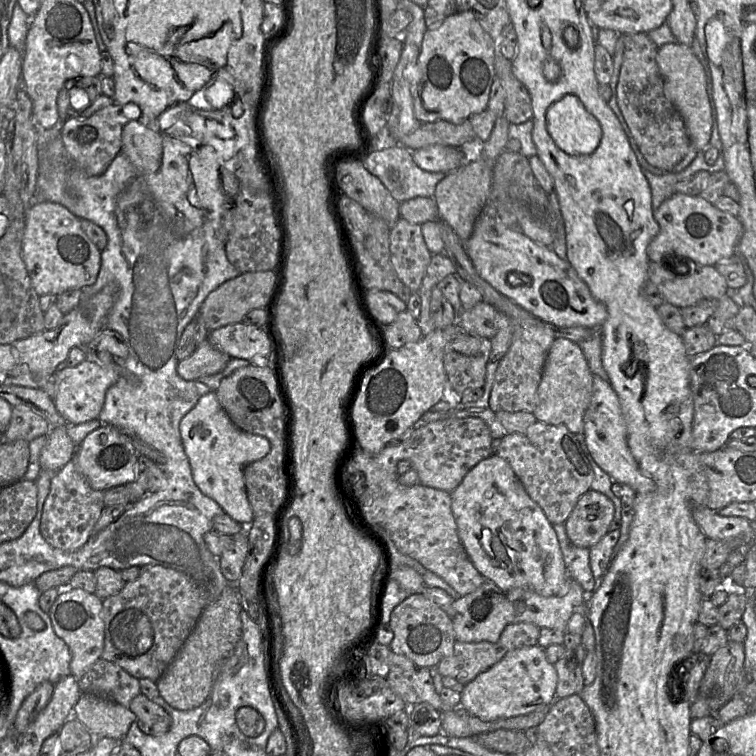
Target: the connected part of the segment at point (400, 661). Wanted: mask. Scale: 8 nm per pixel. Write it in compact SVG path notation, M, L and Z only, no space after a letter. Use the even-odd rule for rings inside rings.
M391 650L390 671L386 679L407 705L428 703L440 713L454 710L454 707L445 705L435 691L433 671Z

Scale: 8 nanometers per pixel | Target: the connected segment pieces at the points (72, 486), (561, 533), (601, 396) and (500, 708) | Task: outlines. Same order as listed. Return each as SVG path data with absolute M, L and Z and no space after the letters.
M69 461L51 479L40 522L40 532L44 539L63 551L81 548L92 536L93 528L105 508L103 493L104 491L92 489L77 471L74 461Z
M565 524L553 525L569 576L579 583L584 591L592 593L600 581L594 578L590 566L590 549L575 546L567 536Z
M599 375L593 377L593 395L584 414L583 434L591 455L613 481L629 485L636 493L648 493L655 490L655 482L641 472L628 447L627 428L619 398L610 382Z
M534 645L509 651L498 663L465 685L460 703L469 714L482 721L511 718L542 709L560 699L555 697L557 672L546 657L545 648Z

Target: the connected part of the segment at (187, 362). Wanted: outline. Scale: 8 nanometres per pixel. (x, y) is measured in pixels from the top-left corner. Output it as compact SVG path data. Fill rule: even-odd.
M205 340L188 358L178 362L177 373L186 381L197 380L222 372L230 359L229 355L214 348Z

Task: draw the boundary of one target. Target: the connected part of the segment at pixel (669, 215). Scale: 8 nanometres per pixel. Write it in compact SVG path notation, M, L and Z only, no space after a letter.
M674 193L653 211L659 225L658 234L647 247L649 261L664 263L672 257L688 258L698 265L713 266L735 255L743 232L739 219L717 209L700 196Z

